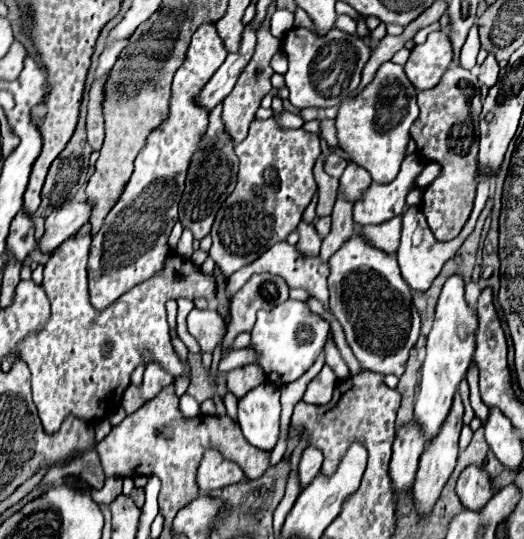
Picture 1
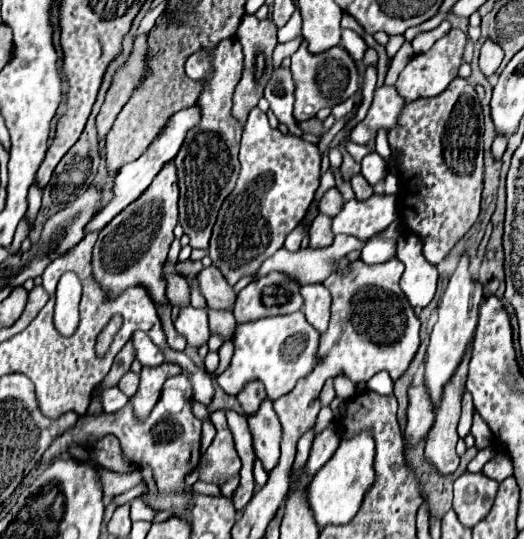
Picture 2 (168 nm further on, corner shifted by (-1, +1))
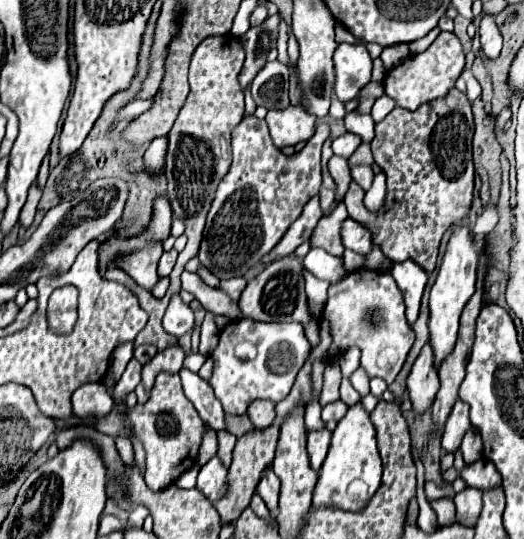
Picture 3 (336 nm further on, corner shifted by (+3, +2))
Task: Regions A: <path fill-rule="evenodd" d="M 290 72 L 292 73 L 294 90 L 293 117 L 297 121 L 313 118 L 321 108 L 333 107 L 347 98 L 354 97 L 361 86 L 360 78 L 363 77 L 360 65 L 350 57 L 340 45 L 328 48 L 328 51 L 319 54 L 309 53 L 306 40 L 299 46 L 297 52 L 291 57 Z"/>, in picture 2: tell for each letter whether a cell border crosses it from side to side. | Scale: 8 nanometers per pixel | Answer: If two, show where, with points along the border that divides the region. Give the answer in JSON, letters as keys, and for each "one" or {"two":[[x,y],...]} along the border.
{"A":"one"}

